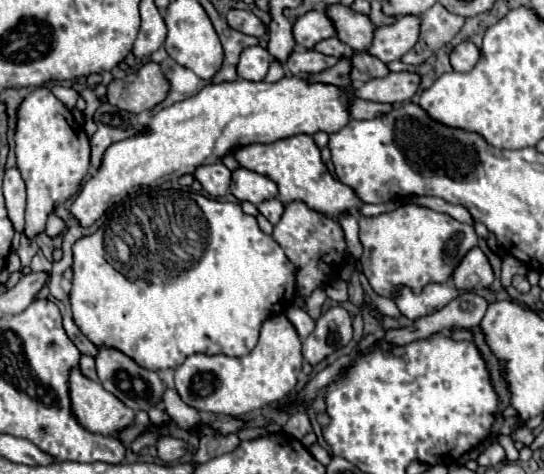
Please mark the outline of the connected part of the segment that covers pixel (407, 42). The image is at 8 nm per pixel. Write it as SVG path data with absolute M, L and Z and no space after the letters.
M401 16L395 24L377 28L373 32L373 42L367 52L387 64L407 54L415 46L417 38L419 38L419 18Z

